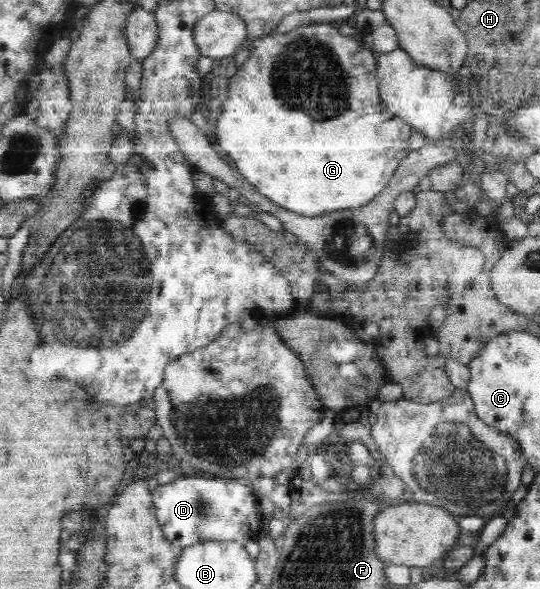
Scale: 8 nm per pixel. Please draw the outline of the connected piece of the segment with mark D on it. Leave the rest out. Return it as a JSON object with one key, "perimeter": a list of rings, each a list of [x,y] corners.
{"perimeter":[[[181,475],[171,483],[159,484],[150,494],[163,535],[180,551],[212,541],[238,541],[245,545],[265,532],[259,513],[257,517],[253,515],[253,511],[257,511],[253,507],[255,499],[243,479],[231,481]]]}

